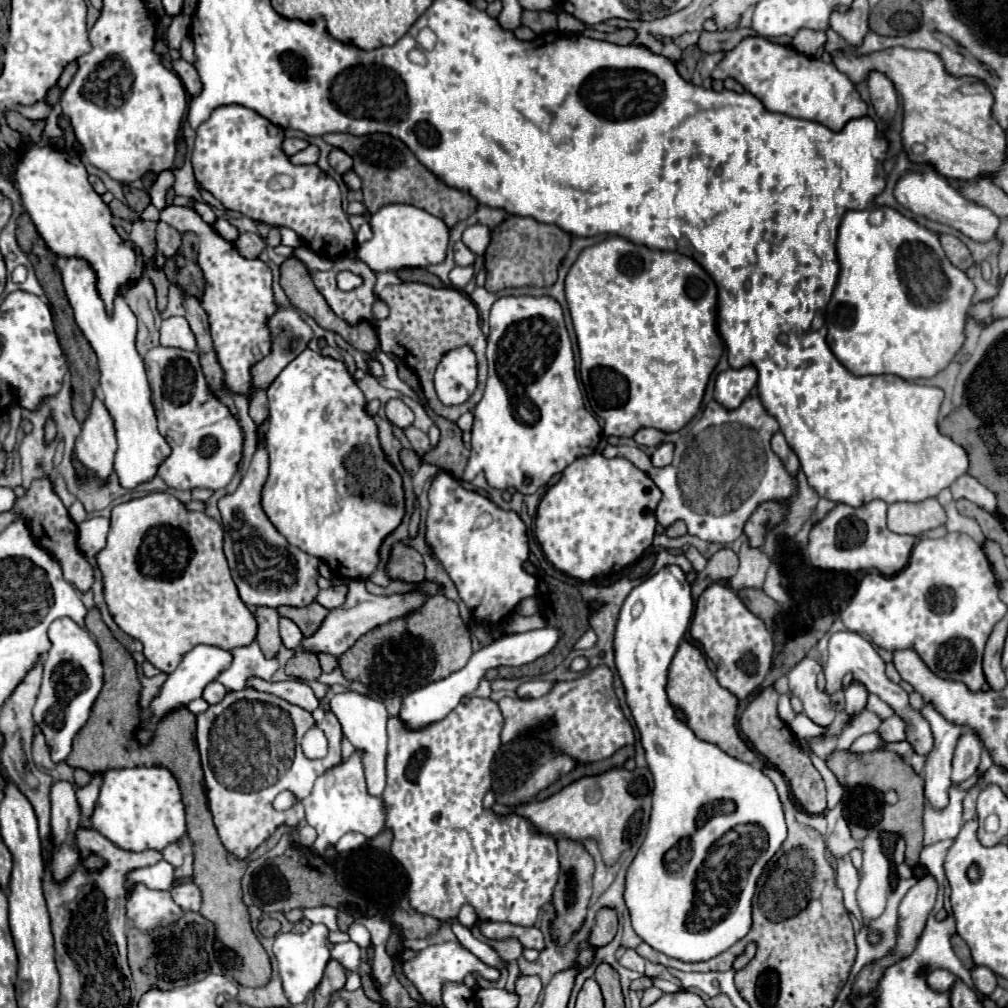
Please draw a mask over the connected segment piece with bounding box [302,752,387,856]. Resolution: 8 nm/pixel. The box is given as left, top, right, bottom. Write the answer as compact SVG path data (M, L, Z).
M353 752L349 762L341 762L333 770L327 770L321 778L317 778L313 792L302 800L307 814L307 824L317 830L317 840L311 850L319 856L325 854L329 844L337 844L339 838L347 832L358 832L367 839L372 839L383 828L387 820L387 806L383 798L373 798L367 794L365 776L361 770L361 754Z

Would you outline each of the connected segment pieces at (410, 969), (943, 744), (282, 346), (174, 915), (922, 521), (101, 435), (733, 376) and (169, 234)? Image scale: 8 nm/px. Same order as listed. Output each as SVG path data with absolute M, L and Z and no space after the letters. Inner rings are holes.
M445 942L439 946L429 946L425 950L421 950L413 960L403 962L403 972L405 976L417 986L417 990L421 992L421 996L433 1004L439 1006L441 1004L441 984L443 982L463 982L463 978L471 972L479 972L483 978L489 980L497 980L499 972L495 968L489 968L487 964L483 964L479 958L475 958L469 950L465 950L459 942Z
M927 704L921 708L921 716L931 724L933 748L925 762L925 798L935 808L947 806L947 790L951 788L951 758L963 726L943 718L935 706Z
M277 306L275 314L271 314L267 318L267 328L271 332L271 352L261 358L259 362L255 362L251 366L251 384L253 384L253 392L249 394L249 416L253 418L253 422L257 426L265 424L269 418L269 408L267 408L267 390L269 386L275 382L275 378L303 352L309 348L309 342L313 340L313 330L311 326L305 322L305 318L301 316L301 312L297 308L285 308L285 306Z
M137 884L127 900L127 916L137 928L153 930L155 926L169 926L179 920L181 908L173 902L169 892Z
M929 498L925 502L895 502L887 512L887 526L895 534L911 534L919 536L927 530L943 526L947 522L947 514L937 498Z
M95 398L91 412L83 422L83 430L75 440L75 458L93 470L99 478L107 478L113 472L113 458L117 452L117 440L113 420L105 404Z
M743 366L739 370L729 368L721 372L715 380L715 400L733 410L751 394L755 382L757 370L753 366Z
M157 222L157 250L165 256L165 258L171 258L175 252L177 252L177 248L179 248L179 244L181 244L181 234L177 232L177 230L173 230L169 224L165 224L165 222Z

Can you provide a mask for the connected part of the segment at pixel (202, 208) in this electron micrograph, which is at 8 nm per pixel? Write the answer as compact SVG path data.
M189 200L189 202L193 204L193 208L197 210L197 214L199 214L207 224L213 224L213 222L215 222L215 212L213 212L213 208L211 208L209 204L199 202L199 200Z

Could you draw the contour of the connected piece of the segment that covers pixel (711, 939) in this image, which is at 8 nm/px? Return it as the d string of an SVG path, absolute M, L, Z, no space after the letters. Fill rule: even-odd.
M665 566L657 574L645 578L631 590L621 608L615 632L615 666L625 686L627 704L641 734L645 758L655 780L653 810L647 826L647 836L627 870L623 898L631 914L635 932L649 946L683 962L701 962L725 952L749 932L751 900L757 878L765 862L771 860L771 856L787 838L787 826L777 790L773 782L761 772L761 766L741 762L725 754L719 746L697 738L693 730L677 716L677 710L667 698L665 686L669 664L689 628L691 616L691 586L679 566ZM725 834L735 834L735 842L731 844L741 844L743 840L747 840L747 852L739 852L741 856L725 856L727 866L721 866L721 880L699 878L699 874L705 872L701 870L701 866L709 854L709 848Z

